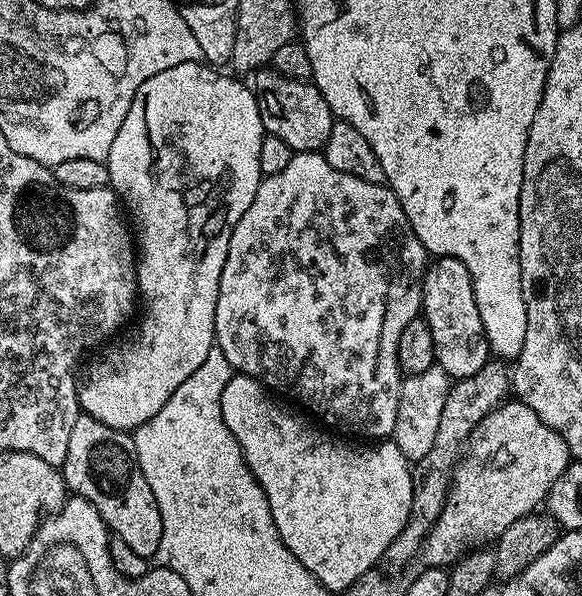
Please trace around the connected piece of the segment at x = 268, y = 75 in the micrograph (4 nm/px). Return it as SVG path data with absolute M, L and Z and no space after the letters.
M274 69L258 70L255 78L255 94L266 135L279 137L279 141L285 142L295 153L321 151L327 137L331 137L335 116L315 83L304 79L289 79Z

